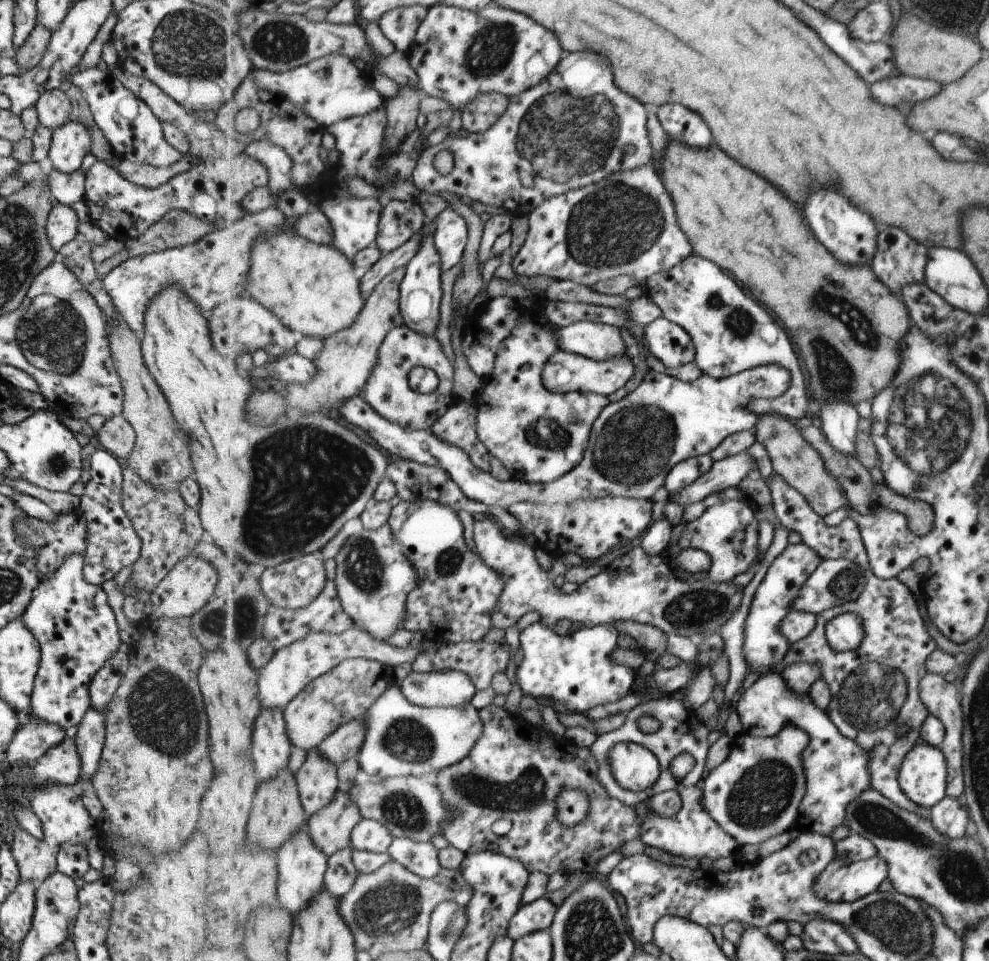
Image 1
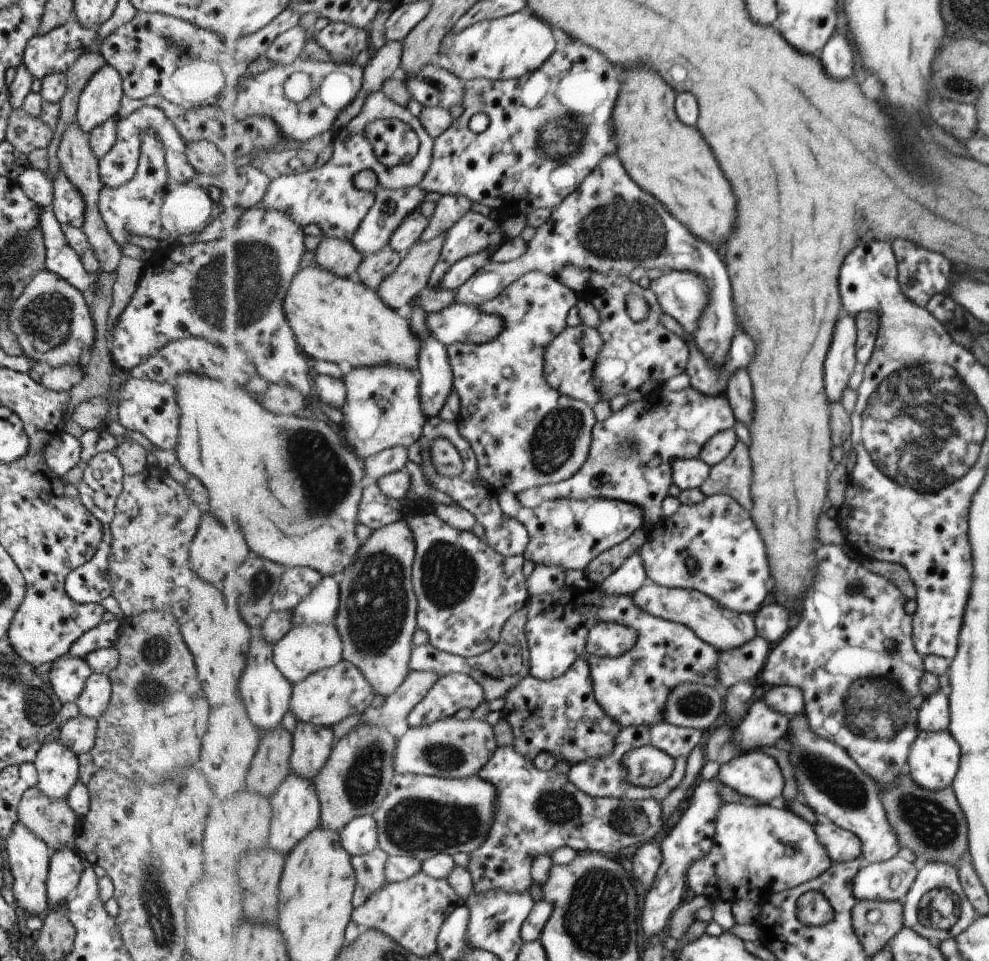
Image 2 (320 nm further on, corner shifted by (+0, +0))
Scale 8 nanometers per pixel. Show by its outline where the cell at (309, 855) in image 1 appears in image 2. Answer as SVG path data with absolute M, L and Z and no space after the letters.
M292 771L270 798L274 812L273 826L271 826L271 844L273 844L273 848L281 848L286 856L301 840L306 839L310 832L321 827L322 804L315 786L316 784L311 779Z

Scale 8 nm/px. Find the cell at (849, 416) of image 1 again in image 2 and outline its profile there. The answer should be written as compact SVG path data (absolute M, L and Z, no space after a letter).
M843 311L835 328L829 360L825 362L825 388L829 392L831 404L842 400L843 391L849 384L851 374L859 369L856 355L857 341L856 317Z

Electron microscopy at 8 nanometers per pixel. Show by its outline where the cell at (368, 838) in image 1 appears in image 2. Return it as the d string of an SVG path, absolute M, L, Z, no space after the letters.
M371 814L353 819L340 833L344 847L353 857L373 852L380 846L378 822Z

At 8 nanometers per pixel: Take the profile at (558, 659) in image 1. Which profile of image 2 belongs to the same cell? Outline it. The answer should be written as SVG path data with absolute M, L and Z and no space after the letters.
M602 622L588 634L588 655L614 657L628 653L639 638L638 630L625 623Z

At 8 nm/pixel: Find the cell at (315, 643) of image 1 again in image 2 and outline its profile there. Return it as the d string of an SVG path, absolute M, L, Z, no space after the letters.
M335 622L295 625L274 645L275 664L293 684L304 681L316 672L331 668L343 659L344 640Z

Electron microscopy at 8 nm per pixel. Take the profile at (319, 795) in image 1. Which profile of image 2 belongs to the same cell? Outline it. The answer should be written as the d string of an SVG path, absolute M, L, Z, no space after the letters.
M299 721L292 735L291 770L312 781L328 763L335 746L331 727Z

